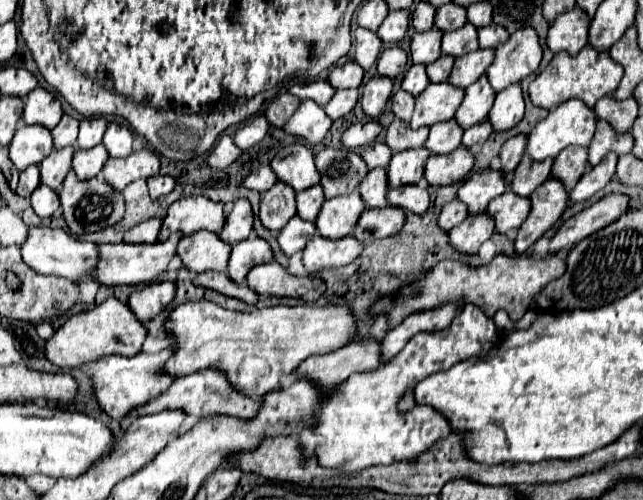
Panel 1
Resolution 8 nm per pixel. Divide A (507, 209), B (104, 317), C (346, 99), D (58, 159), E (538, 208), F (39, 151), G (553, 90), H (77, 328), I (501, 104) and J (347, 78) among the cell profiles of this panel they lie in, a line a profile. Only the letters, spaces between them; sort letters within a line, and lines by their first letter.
A
B H
C
D
E
F
G
I
J

